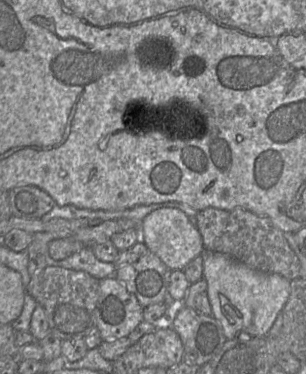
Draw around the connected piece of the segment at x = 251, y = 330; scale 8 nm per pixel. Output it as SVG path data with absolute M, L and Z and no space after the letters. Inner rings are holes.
M204 251L202 256L203 278L208 285L207 293L212 316L220 322L225 337L229 340L238 336L264 336L268 334L289 298L290 280L278 274L254 270L222 253Z

